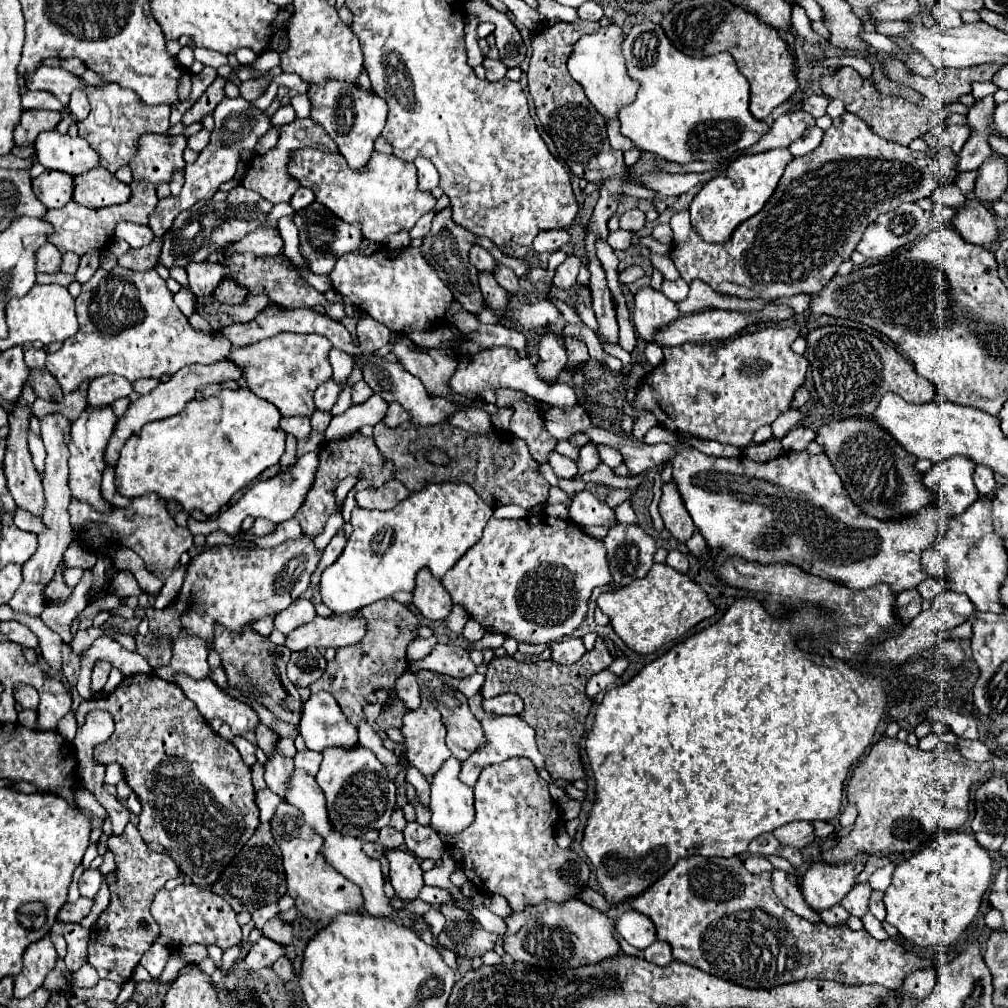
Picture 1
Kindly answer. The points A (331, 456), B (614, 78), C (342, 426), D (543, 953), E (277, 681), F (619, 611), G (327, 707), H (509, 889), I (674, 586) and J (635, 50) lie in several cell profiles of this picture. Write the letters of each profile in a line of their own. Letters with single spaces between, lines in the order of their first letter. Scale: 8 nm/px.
A
B
C
D
E
F I
G
H
J

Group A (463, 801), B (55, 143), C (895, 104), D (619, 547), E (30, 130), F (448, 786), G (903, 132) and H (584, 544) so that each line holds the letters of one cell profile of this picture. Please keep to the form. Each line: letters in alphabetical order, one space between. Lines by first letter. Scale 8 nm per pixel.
A F
B
C G
D
E
H

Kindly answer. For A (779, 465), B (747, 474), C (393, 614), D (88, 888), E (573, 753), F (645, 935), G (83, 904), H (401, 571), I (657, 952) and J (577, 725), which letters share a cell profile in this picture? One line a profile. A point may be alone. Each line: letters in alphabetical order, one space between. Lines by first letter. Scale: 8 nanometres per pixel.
A B
C
D
E J
F
G
H
I

